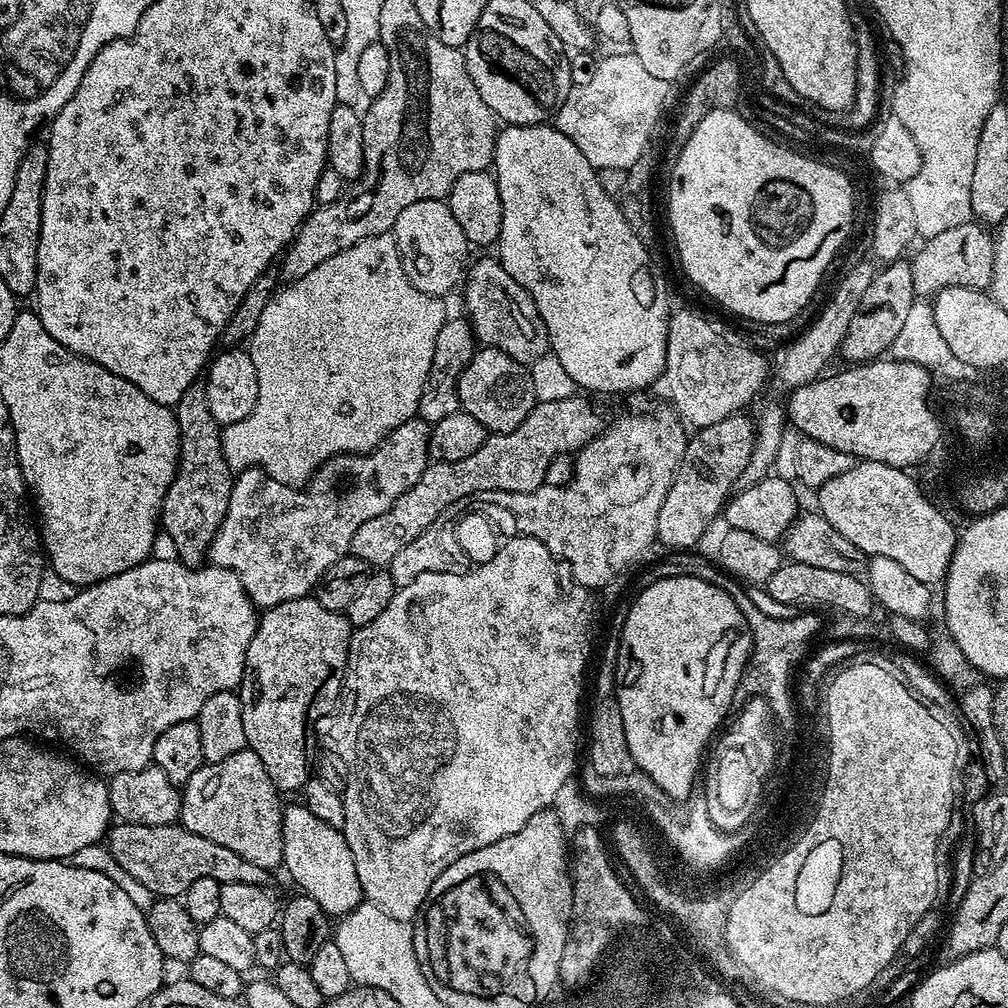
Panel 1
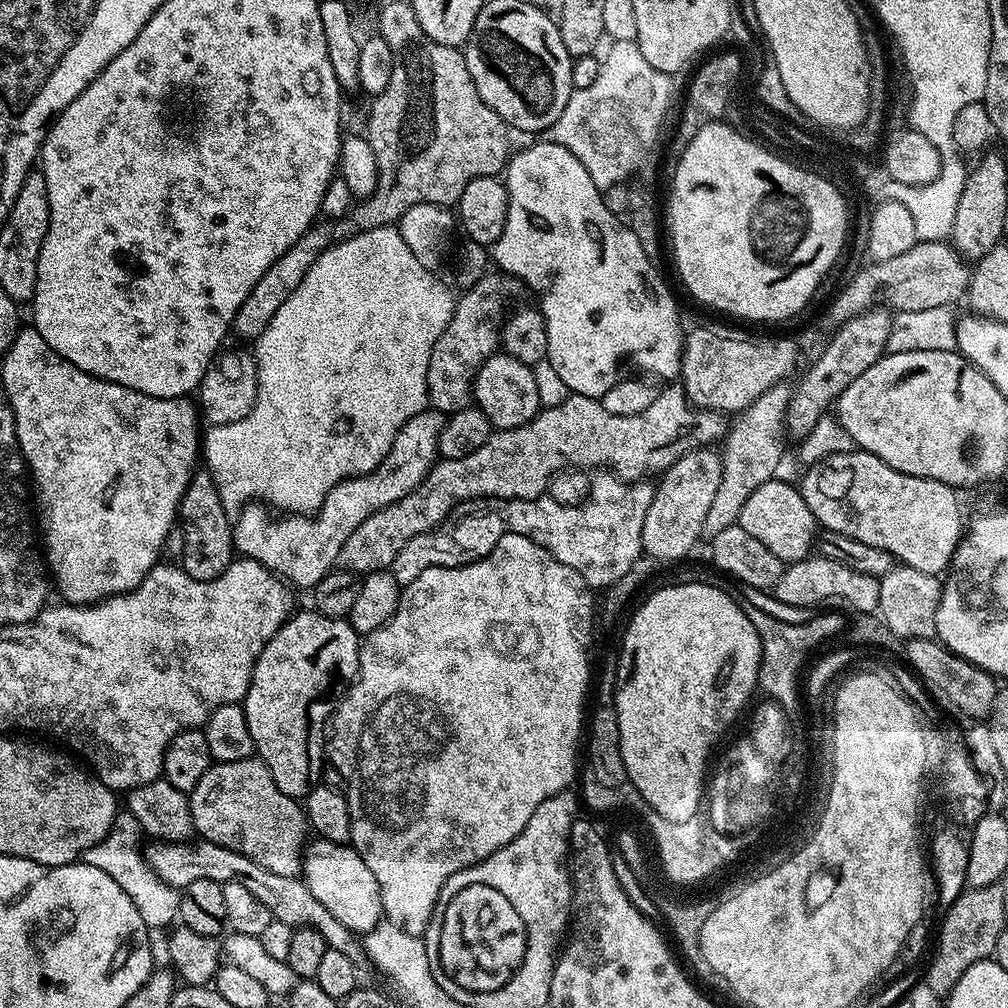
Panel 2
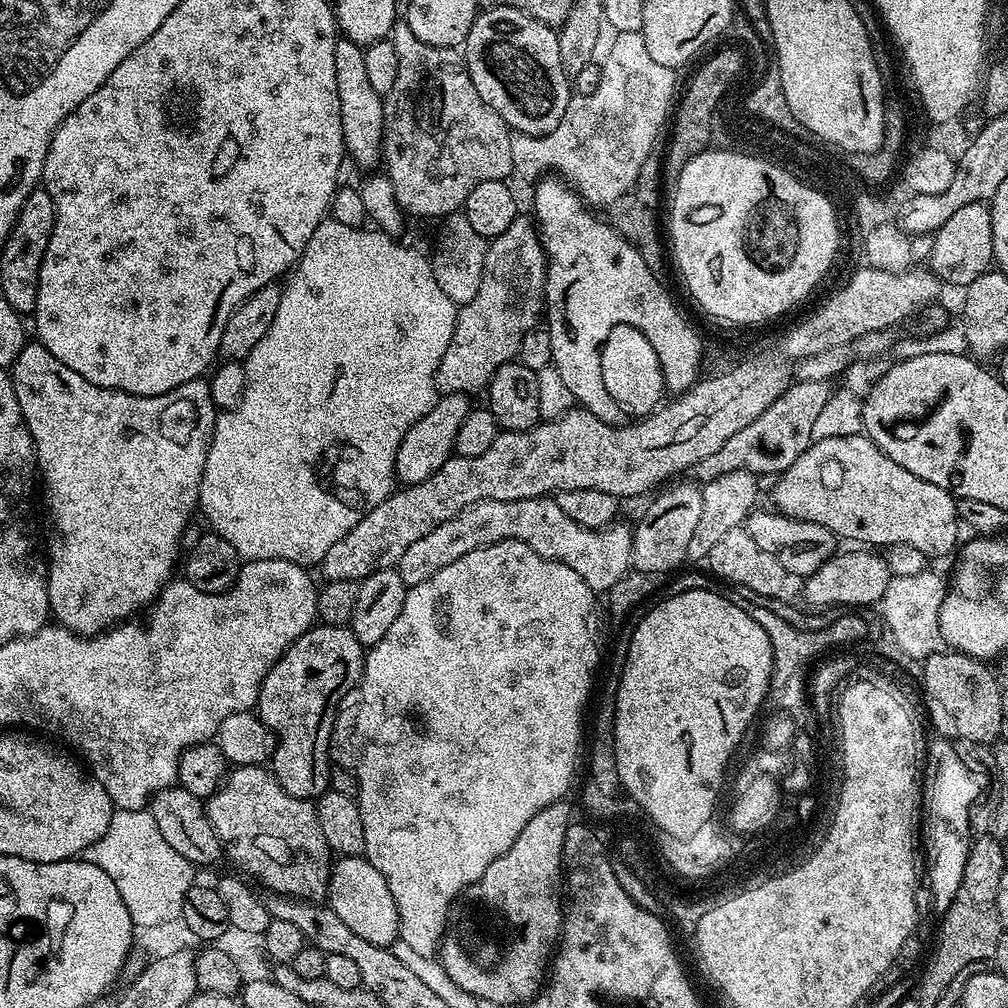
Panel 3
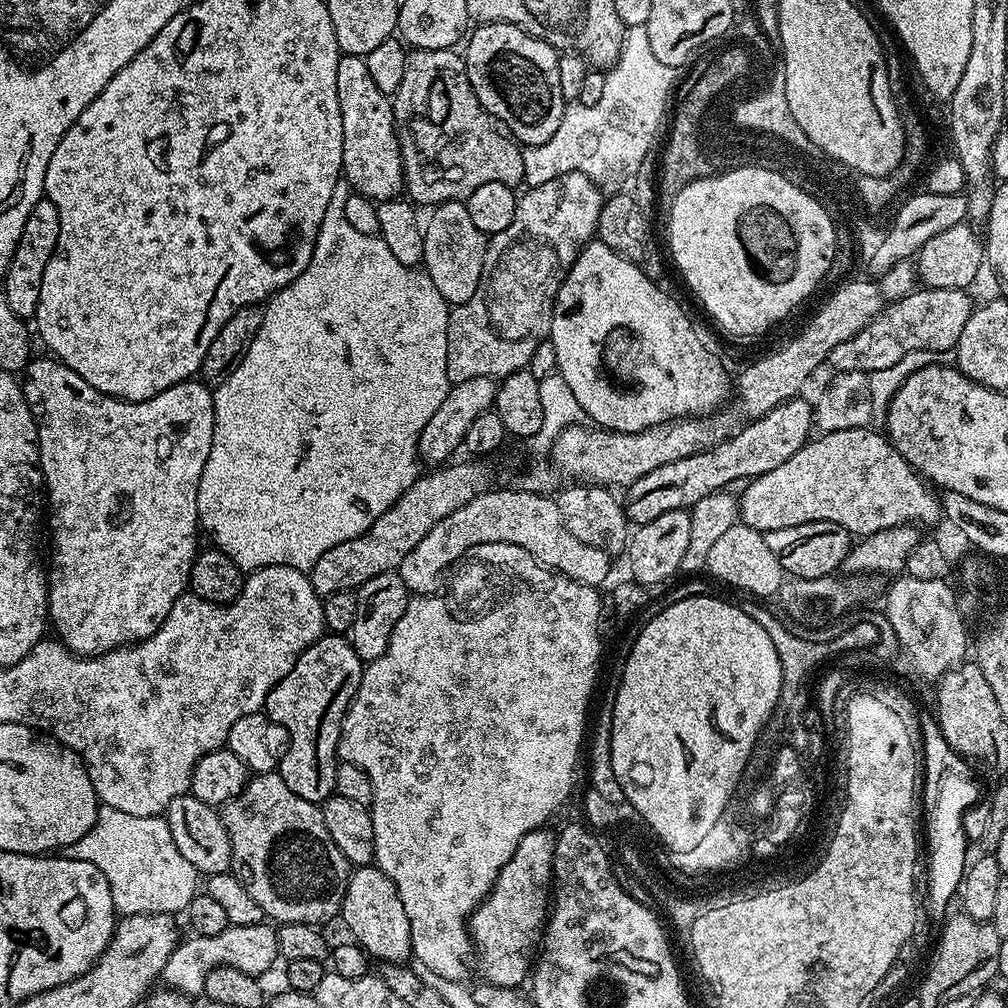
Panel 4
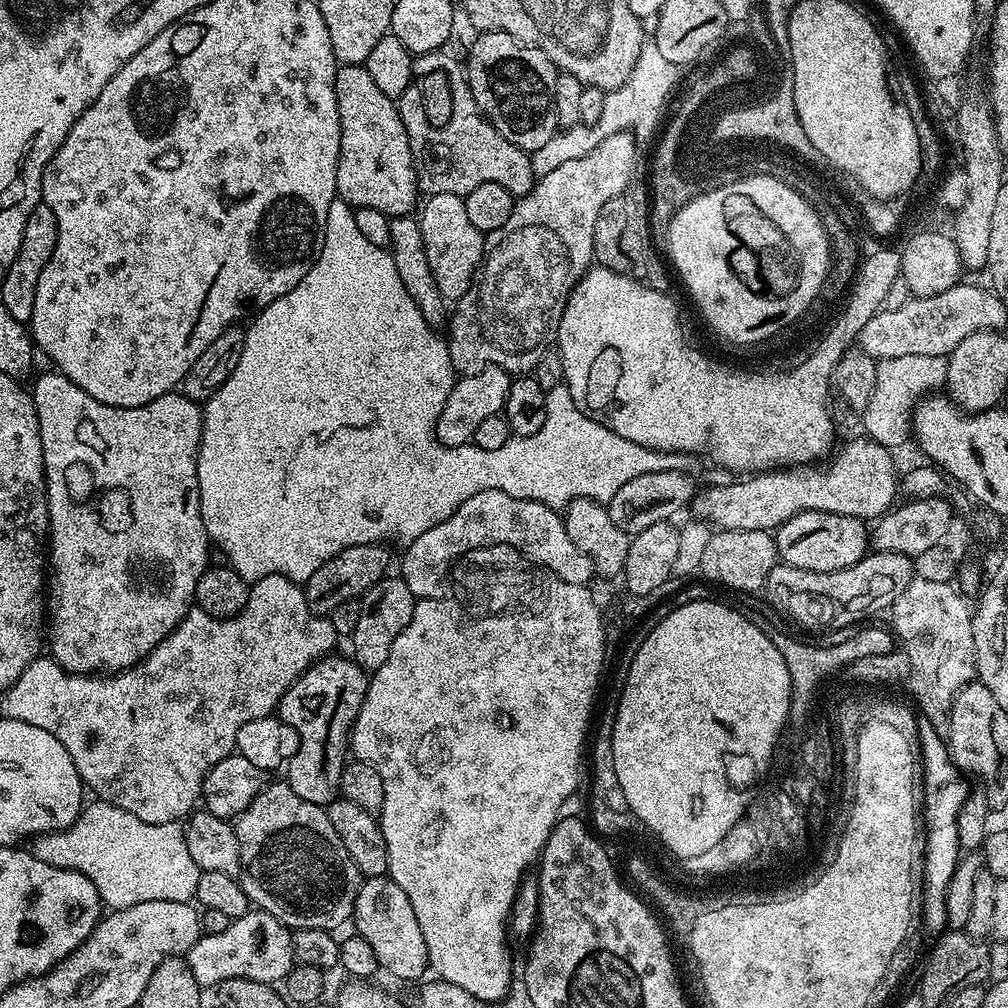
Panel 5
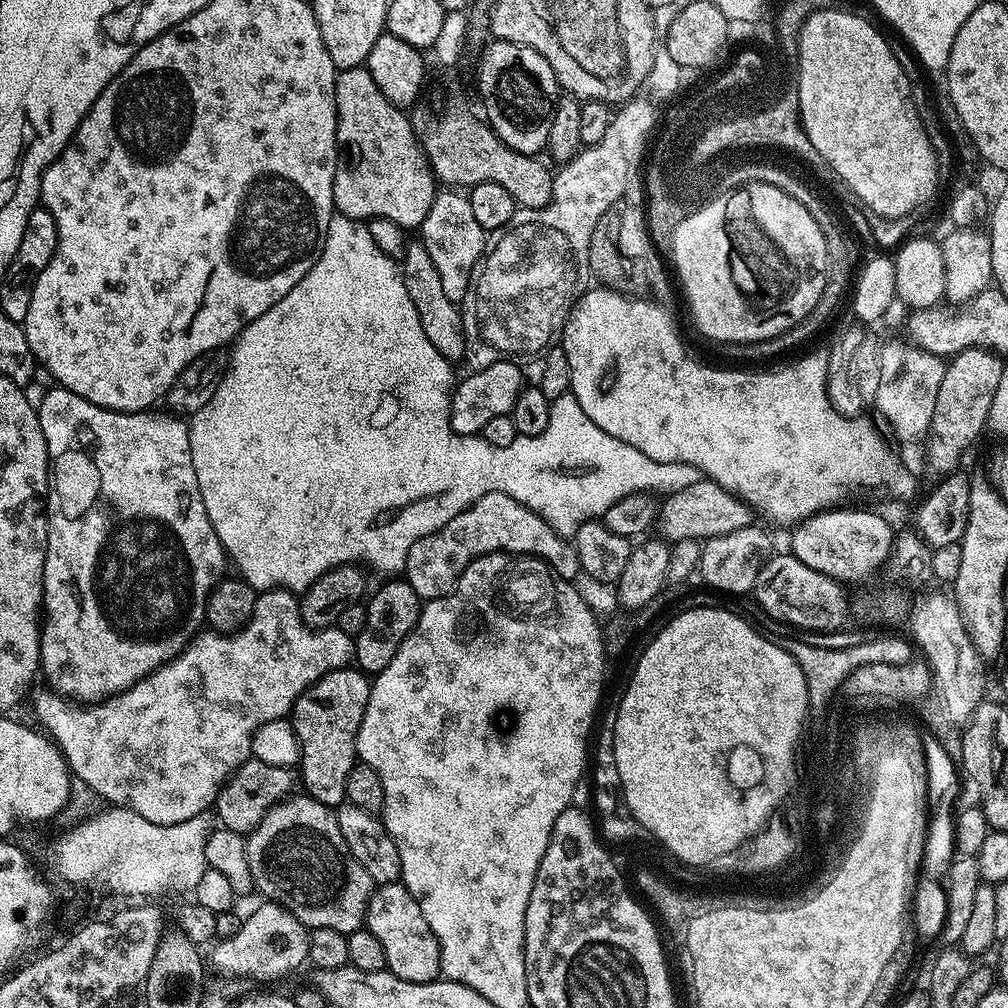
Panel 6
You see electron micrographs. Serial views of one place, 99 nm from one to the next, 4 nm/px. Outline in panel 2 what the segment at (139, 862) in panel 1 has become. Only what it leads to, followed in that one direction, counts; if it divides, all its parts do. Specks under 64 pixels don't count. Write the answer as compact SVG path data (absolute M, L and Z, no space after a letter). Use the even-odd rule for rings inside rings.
M199 838L189 841L152 842L149 848L147 845L146 859L148 865L158 874L158 878L162 878L162 882L177 890L190 886L190 882L199 882L202 878L210 878L210 882L219 884L238 882L245 890L250 890L250 894L254 894L258 902L263 902L266 910L270 910L272 919L286 922L293 930L313 928L322 934L329 948L346 954L357 966L365 963L364 945L358 939L357 933L342 926L342 922L338 922L338 918L334 918L334 914L330 914L330 910L326 910L326 906L322 906L322 902L314 898L314 894L310 894L300 876L273 874L271 870L266 870L266 866L258 866L258 862L250 862L250 858L226 846L218 846L214 842Z

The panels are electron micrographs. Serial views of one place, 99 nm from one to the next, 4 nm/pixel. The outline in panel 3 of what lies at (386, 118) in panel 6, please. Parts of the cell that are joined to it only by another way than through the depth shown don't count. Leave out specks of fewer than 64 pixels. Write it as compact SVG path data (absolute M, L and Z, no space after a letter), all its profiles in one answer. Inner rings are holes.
M343 38L337 39L334 50L334 82L338 82L338 102L342 118L344 151L360 168L372 170L382 160L384 146L384 101L382 94L374 90L366 74L364 48Z

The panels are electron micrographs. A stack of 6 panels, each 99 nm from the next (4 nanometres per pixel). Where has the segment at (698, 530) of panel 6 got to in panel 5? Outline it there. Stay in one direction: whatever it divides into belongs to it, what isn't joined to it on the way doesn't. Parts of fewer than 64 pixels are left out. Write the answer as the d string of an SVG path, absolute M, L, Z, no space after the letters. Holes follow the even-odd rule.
M869 438L861 439L862 440L852 440L849 444L842 445L840 453L838 453L838 448L835 455L827 461L827 464L829 463L828 468L820 469L820 466L792 466L789 467L789 472L784 472L785 470L769 470L763 474L752 474L747 478L737 479L740 480L737 484L720 484L717 488L706 489L705 492L704 489L697 491L696 495L692 497L690 512L693 512L693 514L696 515L693 517L695 517L697 521L703 522L716 530L762 530L763 532L766 532L779 528L780 525L785 524L790 517L797 516L799 512L833 512L834 514L842 514L843 516L856 516L859 520L863 520L865 522L875 521L897 503L896 488L898 492L898 476L896 480L896 464L892 461L893 453L889 451L889 449L880 445L878 441L874 441Z

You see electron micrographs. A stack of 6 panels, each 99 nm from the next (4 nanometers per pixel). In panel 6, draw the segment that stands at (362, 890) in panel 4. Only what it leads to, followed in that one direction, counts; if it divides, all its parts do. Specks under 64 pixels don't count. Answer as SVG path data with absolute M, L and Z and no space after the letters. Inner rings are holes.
M403 883L382 884L373 891L368 903L366 928L373 932L386 954L387 971L406 982L430 982L441 975L440 943L422 918L422 906Z

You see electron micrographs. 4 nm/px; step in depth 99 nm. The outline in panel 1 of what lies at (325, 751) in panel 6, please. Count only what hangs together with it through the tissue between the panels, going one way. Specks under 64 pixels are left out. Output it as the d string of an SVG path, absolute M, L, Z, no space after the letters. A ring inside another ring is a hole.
M309 594L302 598L294 598L282 602L278 606L267 609L259 617L256 625L256 633L254 638L250 638L250 646L246 646L246 662L244 663L244 673L242 674L242 682L238 689L240 705L242 706L242 726L246 730L246 742L248 747L252 749L254 754L258 754L258 758L262 758L262 762L266 766L266 774L270 774L270 778L275 782L276 787L281 793L288 792L299 793L308 785L308 781L314 776L314 753L317 751L316 740L318 744L318 732L316 736L316 719L323 712L328 712L336 704L336 699L341 699L342 689L344 686L344 672L348 668L348 643L352 637L354 629L348 623L348 617L345 613L335 612L334 610L326 610L326 606L322 606L322 602L316 600L315 595Z

